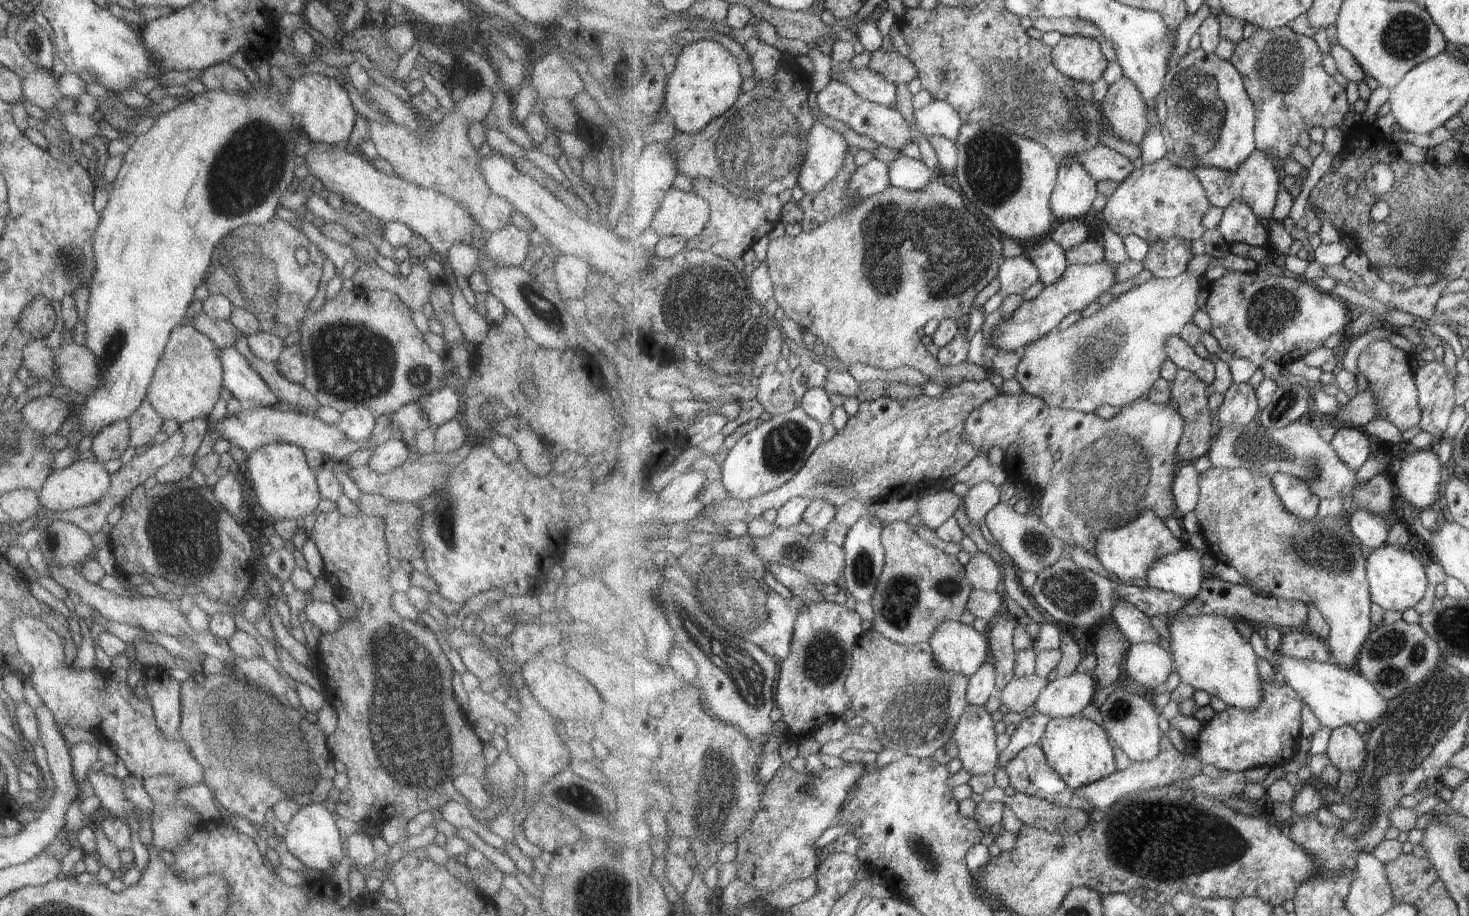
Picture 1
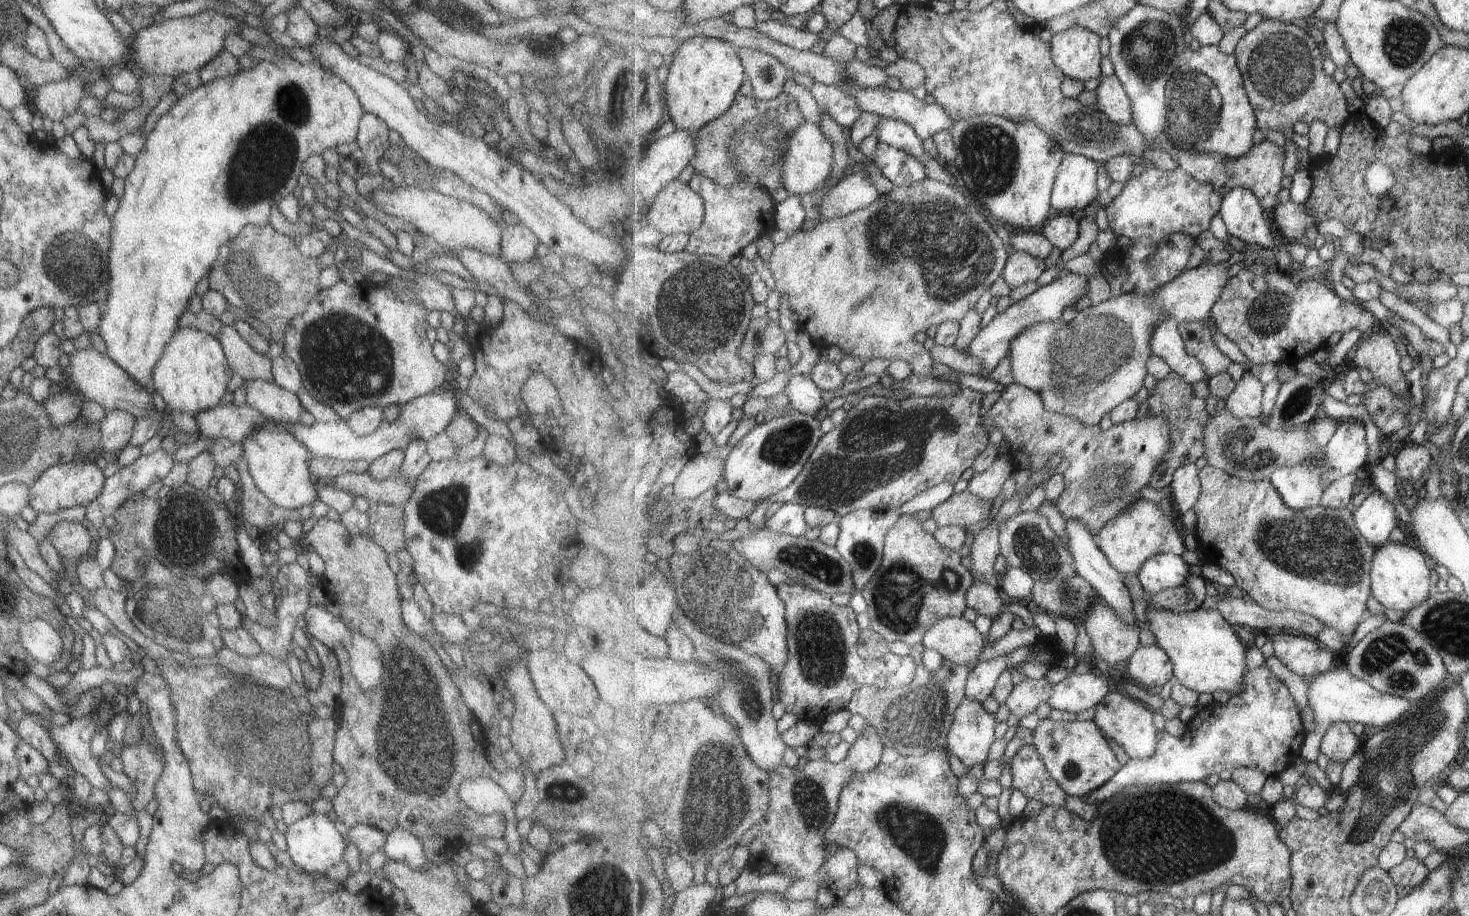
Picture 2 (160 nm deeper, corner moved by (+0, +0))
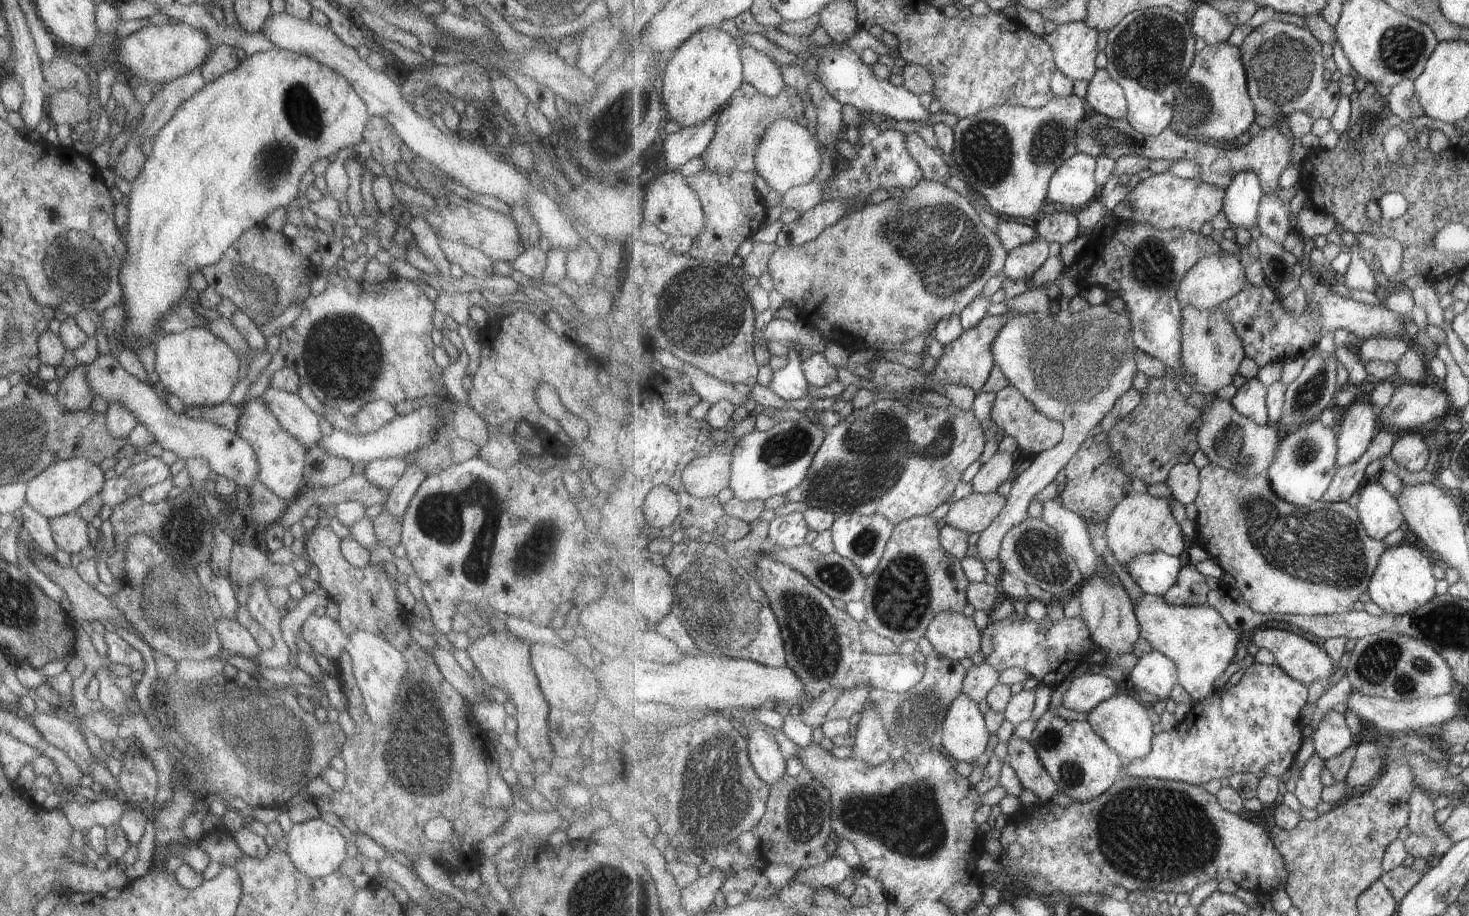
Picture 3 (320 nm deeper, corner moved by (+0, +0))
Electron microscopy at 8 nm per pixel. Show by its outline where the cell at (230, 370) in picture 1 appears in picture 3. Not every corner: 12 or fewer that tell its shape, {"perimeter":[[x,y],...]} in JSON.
{"perimeter":[[267,385],[259,400],[305,451],[320,416],[295,393]]}

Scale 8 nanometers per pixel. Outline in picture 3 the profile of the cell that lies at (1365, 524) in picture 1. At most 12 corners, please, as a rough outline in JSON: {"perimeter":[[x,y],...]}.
{"perimeter":[[1370,481],[1356,510],[1366,532],[1383,540],[1405,524],[1398,498]]}

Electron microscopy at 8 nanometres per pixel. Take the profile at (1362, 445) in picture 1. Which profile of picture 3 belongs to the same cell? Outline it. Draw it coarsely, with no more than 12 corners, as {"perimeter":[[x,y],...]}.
{"perimeter":[[1361,399],[1337,427],[1339,469],[1357,463],[1381,428]]}

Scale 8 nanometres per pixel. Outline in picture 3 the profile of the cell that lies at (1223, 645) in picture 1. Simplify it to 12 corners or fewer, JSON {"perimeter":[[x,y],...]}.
{"perimeter":[[1136,603],[1142,638],[1197,703],[1242,635],[1211,606]]}

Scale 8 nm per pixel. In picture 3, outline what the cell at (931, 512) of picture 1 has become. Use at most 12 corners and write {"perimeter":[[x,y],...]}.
{"perimeter":[[999,492],[957,500],[946,524],[981,534],[1005,508]]}

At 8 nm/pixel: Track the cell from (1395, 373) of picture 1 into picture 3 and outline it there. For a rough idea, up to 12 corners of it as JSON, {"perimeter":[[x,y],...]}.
{"perimeter":[[1366,339],[1356,350],[1363,362],[1396,366],[1413,347],[1410,339]]}

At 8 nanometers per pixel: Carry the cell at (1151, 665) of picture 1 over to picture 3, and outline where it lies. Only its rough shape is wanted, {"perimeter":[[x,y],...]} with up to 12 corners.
{"perimeter":[[1153,649],[1129,679],[1147,700],[1170,699],[1178,666]]}

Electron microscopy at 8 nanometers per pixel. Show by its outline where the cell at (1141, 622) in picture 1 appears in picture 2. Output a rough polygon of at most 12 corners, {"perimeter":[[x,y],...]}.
{"perimeter":[[1079,519],[1066,521],[1077,574],[1130,623],[1124,574]]}

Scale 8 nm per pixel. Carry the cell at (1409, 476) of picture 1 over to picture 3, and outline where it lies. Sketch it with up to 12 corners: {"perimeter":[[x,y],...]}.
{"perimeter":[[1398,434],[1390,456],[1410,472],[1426,469],[1431,450],[1421,434]]}

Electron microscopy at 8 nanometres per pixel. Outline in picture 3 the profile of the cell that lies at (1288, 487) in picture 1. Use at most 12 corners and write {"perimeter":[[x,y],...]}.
{"perimeter":[[1319,419],[1281,441],[1267,471],[1297,506],[1322,501],[1339,470],[1337,429]]}

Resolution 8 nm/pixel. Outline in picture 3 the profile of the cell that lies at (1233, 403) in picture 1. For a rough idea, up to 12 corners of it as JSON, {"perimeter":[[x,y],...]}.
{"perimeter":[[1247,380],[1230,402],[1239,413],[1270,425],[1268,387]]}

